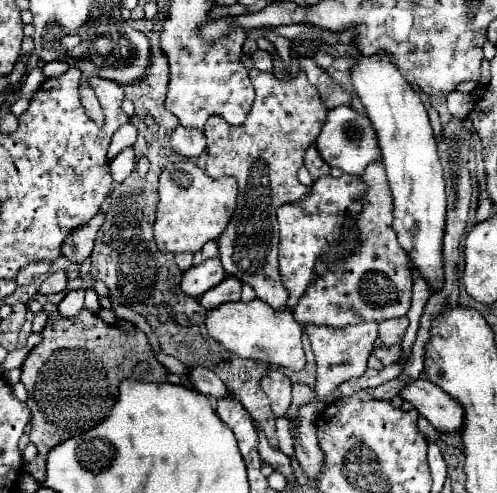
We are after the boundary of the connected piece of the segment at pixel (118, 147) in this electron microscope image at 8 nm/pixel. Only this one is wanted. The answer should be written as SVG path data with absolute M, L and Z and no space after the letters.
M126 123L126 125L122 125L116 133L114 133L114 137L112 137L112 143L110 143L110 147L108 147L108 161L112 161L124 147L128 147L128 145L134 145L134 141L136 141L136 127L132 125L132 123Z

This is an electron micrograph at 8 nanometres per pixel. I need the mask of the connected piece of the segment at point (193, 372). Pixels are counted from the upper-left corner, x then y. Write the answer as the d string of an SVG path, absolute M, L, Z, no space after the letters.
M190 367L188 369L188 377L190 377L190 383L194 385L194 389L198 393L204 393L208 397L216 397L216 399L222 399L226 397L226 393L230 393L226 389L226 385L218 379L216 373L212 373L210 369L206 367Z

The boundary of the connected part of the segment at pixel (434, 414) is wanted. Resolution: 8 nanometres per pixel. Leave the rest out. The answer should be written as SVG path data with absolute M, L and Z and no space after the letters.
M418 379L406 385L402 397L410 401L416 411L430 421L430 425L440 433L458 433L464 425L464 409L452 399L446 391L442 391L432 381Z

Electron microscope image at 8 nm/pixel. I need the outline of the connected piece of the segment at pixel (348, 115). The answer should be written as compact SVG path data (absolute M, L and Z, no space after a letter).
M346 105L328 111L322 131L316 139L316 149L330 167L338 167L344 173L352 173L352 175L362 175L370 163L380 159L378 137L374 133L374 127L370 125L370 119L364 113L358 113Z

